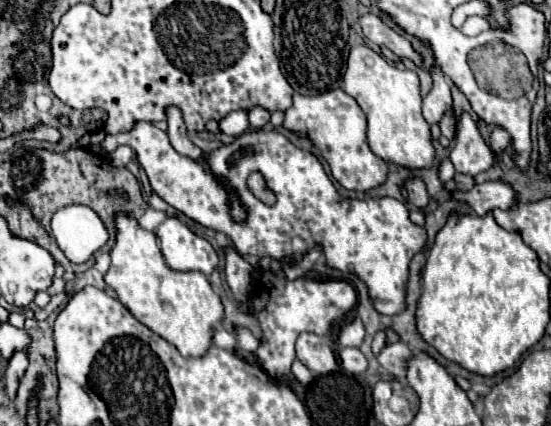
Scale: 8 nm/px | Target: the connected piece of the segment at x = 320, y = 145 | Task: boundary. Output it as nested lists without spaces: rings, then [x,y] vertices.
[[[341,88],[329,90],[319,96],[295,94],[293,106],[285,112],[283,126],[311,138],[321,156],[329,162],[333,178],[347,190],[369,190],[379,186],[387,178],[385,160],[375,156],[367,144],[367,122],[363,110]]]

